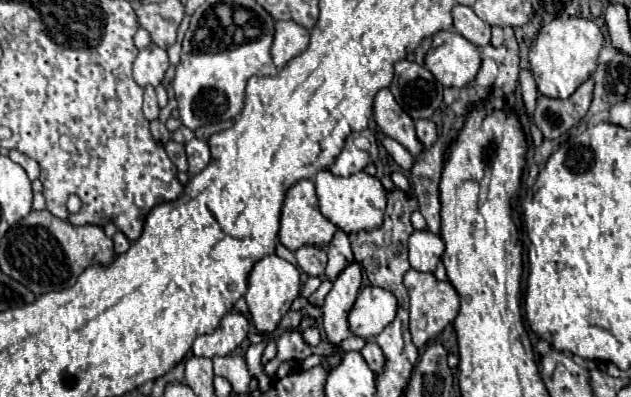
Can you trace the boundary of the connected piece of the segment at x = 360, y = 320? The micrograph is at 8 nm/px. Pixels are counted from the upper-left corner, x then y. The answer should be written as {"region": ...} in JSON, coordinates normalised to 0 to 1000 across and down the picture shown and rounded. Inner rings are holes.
{"region":[[[580,720],[577,730],[571,730],[552,791],[552,821],[558,841],[577,856],[593,856],[624,806],[624,796],[628,796],[624,741],[599,720]]]}

